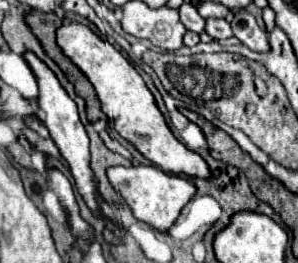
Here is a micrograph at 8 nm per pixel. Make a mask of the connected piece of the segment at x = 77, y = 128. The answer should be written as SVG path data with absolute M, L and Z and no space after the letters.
M25 51L23 53L25 61L29 63L33 75L37 77L37 83L39 83L39 109L41 109L41 121L43 125L49 129L49 135L51 139L55 141L55 145L59 147L61 155L65 157L65 161L69 163L71 167L71 173L73 173L73 179L75 179L75 185L79 189L79 193L83 195L85 203L89 205L91 211L95 213L101 213L99 211L99 203L95 203L95 189L97 189L97 183L95 183L95 175L89 167L89 135L79 119L79 111L77 111L77 103L67 95L67 91L63 89L63 85L59 83L59 79L55 77L55 73L33 53L33 51Z

